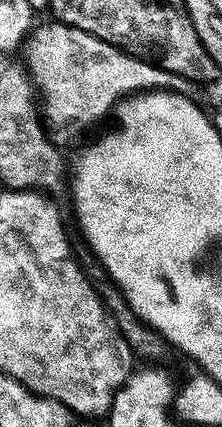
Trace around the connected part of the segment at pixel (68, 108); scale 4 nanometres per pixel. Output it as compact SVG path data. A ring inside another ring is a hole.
M51 22L51 27L42 27L33 32L24 43L25 62L28 64L30 78L34 80L41 98L50 106L50 119L56 126L65 123L79 123L82 127L90 127L107 117L124 99L132 95L140 95L148 91L177 91L180 95L190 95L192 85L184 77L176 77L164 69L155 67L153 63L127 54L118 47L84 33L84 29L69 27L68 24Z

